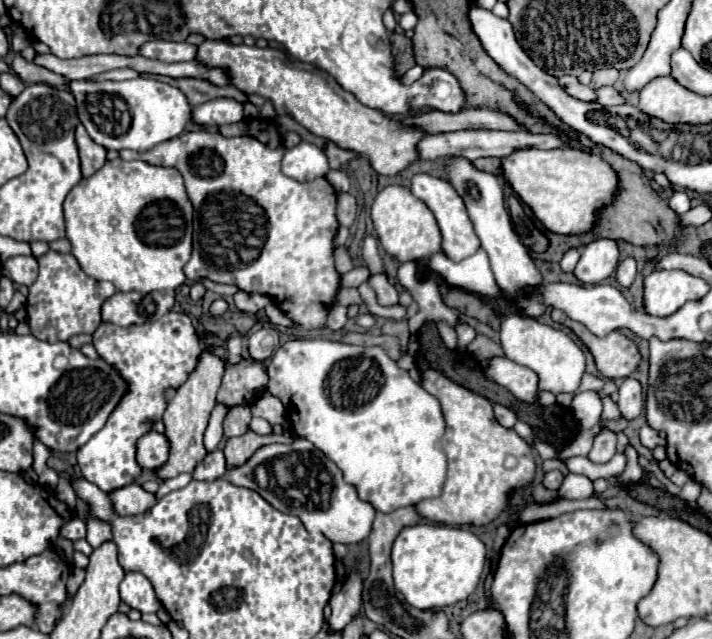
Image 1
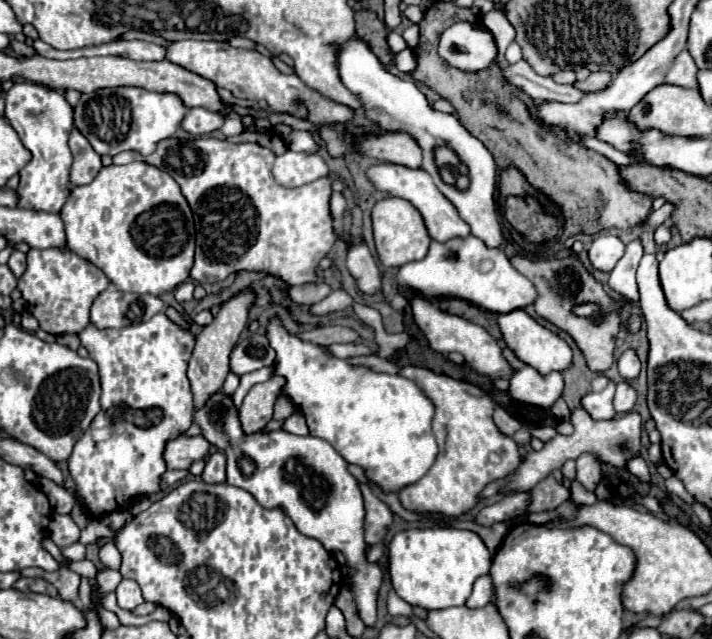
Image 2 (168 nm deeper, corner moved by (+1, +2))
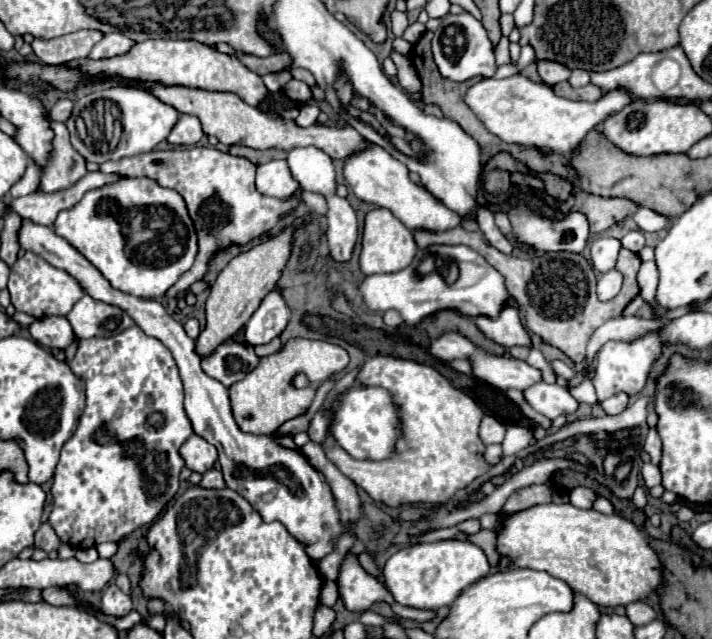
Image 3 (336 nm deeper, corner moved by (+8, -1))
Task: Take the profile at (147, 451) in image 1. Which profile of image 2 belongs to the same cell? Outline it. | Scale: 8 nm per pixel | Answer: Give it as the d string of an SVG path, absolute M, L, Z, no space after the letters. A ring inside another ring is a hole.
M177 437L175 441L167 443L165 449L165 461L169 469L189 469L193 461L205 459L209 455L211 443L201 437Z

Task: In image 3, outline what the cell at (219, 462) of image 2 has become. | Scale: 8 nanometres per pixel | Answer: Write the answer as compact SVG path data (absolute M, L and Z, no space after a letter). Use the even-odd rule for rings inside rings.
M210 468L208 472L202 474L202 482L200 482L202 488L224 488L224 478L222 478L222 472L218 468Z

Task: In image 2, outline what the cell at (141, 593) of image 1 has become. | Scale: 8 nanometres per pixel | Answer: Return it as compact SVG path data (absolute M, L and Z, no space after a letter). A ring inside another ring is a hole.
M123 579L117 589L115 589L115 595L117 595L117 605L121 609L127 609L127 611L133 611L137 605L143 603L143 597L141 597L141 589L135 581L131 579Z

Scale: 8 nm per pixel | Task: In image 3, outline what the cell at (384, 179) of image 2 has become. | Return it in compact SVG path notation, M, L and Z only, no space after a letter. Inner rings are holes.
M370 144L362 152L348 156L344 162L344 176L360 200L388 208L410 230L424 228L428 232L444 232L456 226L456 214L440 204L424 186L414 184L408 176L408 168L376 144Z

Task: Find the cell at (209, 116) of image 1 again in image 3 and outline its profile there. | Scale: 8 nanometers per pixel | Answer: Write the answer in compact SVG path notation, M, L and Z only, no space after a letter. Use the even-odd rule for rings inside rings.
M182 114L176 122L176 126L172 128L170 136L168 136L168 142L172 144L184 144L184 146L192 146L196 142L200 142L200 138L204 136L204 130L202 130L202 124L196 116L190 116L190 114Z

